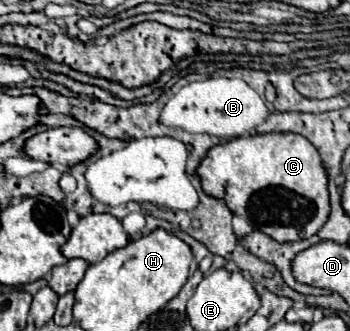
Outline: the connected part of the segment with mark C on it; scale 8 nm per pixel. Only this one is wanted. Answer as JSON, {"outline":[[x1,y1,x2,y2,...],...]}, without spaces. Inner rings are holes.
{"outline":[[258,134,240,136,208,150,196,174,202,190,228,204,234,216,248,220,262,230,270,224,292,226,300,236,314,236,330,216,328,178,318,150,298,134]]}

